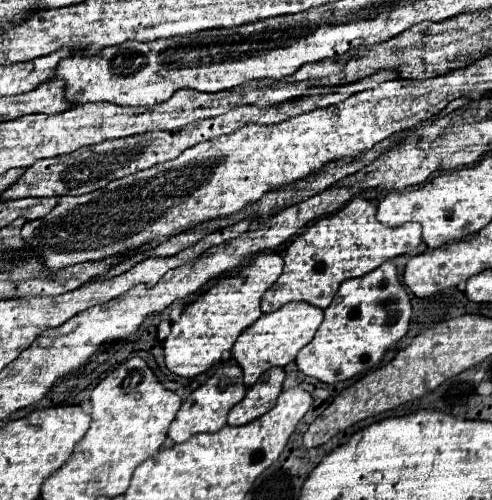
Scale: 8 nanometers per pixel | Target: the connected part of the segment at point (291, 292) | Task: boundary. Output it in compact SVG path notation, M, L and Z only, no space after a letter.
M358 196L342 206L338 212L328 214L308 226L292 240L284 254L284 272L262 296L262 312L274 312L288 302L308 302L318 308L328 308L340 284L348 278L358 278L378 268L380 264L408 254L422 242L422 226L408 222L404 226L384 226L376 220L376 206Z

